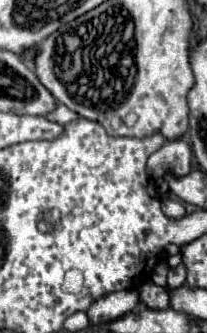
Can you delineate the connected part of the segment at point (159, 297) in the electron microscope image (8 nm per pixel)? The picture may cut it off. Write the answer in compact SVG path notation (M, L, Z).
M153 282L143 284L143 286L139 288L139 292L141 292L141 302L145 302L145 304L147 304L149 308L153 308L153 310L161 310L161 308L167 308L167 306L169 306L169 294L167 294L167 290L161 288L161 286L155 288Z

